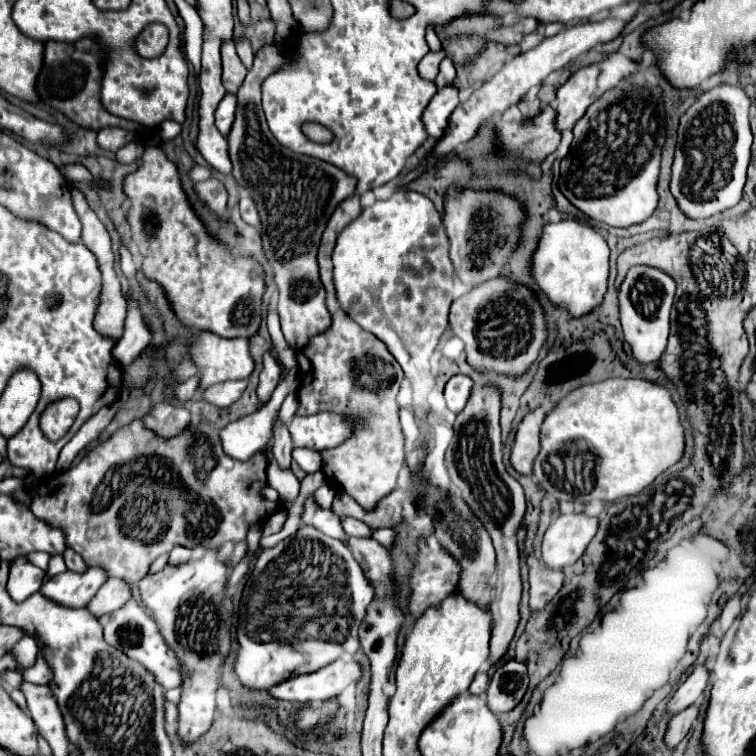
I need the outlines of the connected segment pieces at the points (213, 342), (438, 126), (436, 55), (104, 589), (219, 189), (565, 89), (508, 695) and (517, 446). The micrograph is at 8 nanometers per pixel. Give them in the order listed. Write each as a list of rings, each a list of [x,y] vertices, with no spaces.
[[[196,332],[194,342],[188,344],[188,354],[192,358],[192,362],[198,366],[198,376],[200,376],[200,384],[198,390],[206,390],[218,382],[226,382],[226,380],[244,380],[252,374],[254,370],[254,360],[250,356],[250,346],[248,340],[244,338],[222,338],[214,332]]]
[[[452,84],[444,86],[434,94],[434,98],[430,100],[430,104],[422,116],[428,136],[438,140],[444,134],[444,130],[448,126],[448,118],[456,106],[458,106],[458,88],[456,86],[452,86]]]
[[[444,50],[442,52],[428,52],[420,64],[418,64],[418,72],[424,80],[434,80],[438,74],[438,64],[444,58]]]
[[[108,580],[106,584],[100,586],[100,590],[96,592],[96,596],[86,604],[86,608],[94,614],[94,616],[102,616],[108,612],[114,612],[116,608],[120,608],[120,604],[128,602],[132,598],[130,586],[124,584],[124,580]]]
[[[210,178],[206,182],[198,182],[196,184],[196,192],[208,204],[210,210],[220,214],[222,218],[228,218],[228,208],[226,208],[228,192],[226,192],[224,184],[218,178]]]
[[[596,64],[584,66],[576,70],[564,86],[560,86],[556,102],[552,106],[558,112],[558,130],[572,130],[576,120],[584,116],[586,108],[594,102],[594,92],[596,92],[596,78],[600,74],[600,68]]]
[[[508,660],[498,666],[490,676],[486,698],[488,708],[498,716],[502,712],[510,712],[524,696],[528,688],[528,670],[522,662]]]
[[[536,408],[524,416],[516,430],[516,438],[512,444],[512,466],[520,474],[532,474],[534,458],[540,452],[540,426],[546,416],[546,408]]]

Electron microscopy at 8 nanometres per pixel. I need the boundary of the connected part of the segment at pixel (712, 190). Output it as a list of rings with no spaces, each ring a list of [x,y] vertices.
[[[720,84],[706,90],[680,118],[670,192],[686,216],[696,220],[710,218],[740,202],[752,146],[748,112],[750,98],[744,90]]]

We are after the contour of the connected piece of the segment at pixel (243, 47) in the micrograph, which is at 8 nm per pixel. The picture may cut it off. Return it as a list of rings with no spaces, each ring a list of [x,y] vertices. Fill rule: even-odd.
[[[240,40],[240,42],[236,42],[236,50],[238,50],[238,56],[240,56],[244,68],[250,70],[250,68],[252,68],[252,60],[254,60],[254,52],[252,52],[250,42],[248,42],[248,40]]]

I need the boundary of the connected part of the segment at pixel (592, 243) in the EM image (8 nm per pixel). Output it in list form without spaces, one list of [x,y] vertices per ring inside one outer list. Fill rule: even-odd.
[[[578,220],[548,224],[544,226],[534,254],[534,278],[554,304],[566,306],[572,316],[588,314],[590,308],[598,306],[604,298],[608,282],[608,256],[610,250],[594,228],[580,224]]]

